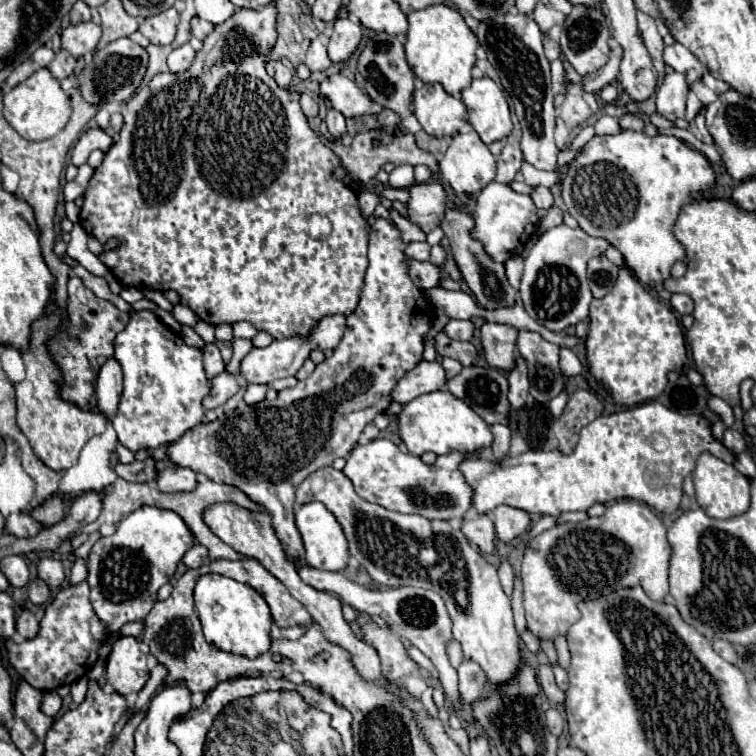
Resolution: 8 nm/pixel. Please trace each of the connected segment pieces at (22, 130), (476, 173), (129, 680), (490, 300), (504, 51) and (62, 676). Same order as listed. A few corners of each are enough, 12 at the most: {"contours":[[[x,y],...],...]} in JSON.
{"contours":[[[48,69],[4,93],[4,117],[28,141],[68,123],[70,99]],[[476,131],[452,137],[442,181],[478,195],[496,175],[496,159]],[[120,637],[108,657],[108,683],[120,695],[148,681],[146,655]],[[462,207],[440,221],[452,255],[478,305],[514,307],[518,293],[504,265],[472,239]],[[522,13],[478,23],[524,161],[556,169],[550,61]],[[86,581],[60,589],[34,639],[5,642],[32,687],[72,685],[96,663],[104,623]]]}

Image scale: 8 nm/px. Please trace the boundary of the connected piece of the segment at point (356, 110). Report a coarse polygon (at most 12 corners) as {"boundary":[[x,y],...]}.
{"boundary":[[344,75],[326,77],[320,93],[344,117],[378,115],[380,107]]}

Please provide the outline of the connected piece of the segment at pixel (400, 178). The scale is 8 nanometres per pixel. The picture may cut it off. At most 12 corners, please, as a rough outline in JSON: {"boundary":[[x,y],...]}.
{"boundary":[[400,165],[388,175],[388,185],[408,189],[412,167]]}

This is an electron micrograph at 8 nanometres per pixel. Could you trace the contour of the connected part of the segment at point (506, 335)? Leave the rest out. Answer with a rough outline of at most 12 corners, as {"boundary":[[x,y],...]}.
{"boundary":[[484,321],[480,343],[490,367],[516,367],[512,325]]}

